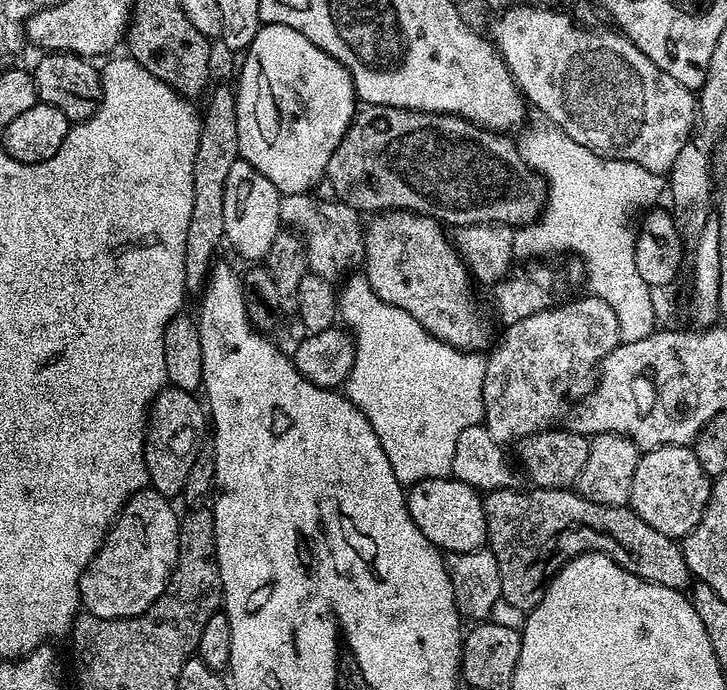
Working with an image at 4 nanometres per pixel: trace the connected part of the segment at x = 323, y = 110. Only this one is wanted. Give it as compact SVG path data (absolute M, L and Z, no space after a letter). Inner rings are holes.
M264 24L254 40L260 54L260 63L270 80L272 98L268 98L266 102L262 100L262 106L258 106L258 110L266 108L264 128L258 132L252 130L254 140L244 140L242 134L239 142L240 157L264 174L281 195L305 195L327 175L329 160L355 119L358 110L356 87L352 84L351 74L338 61L314 46L314 42L306 38L306 34L290 30L290 26Z

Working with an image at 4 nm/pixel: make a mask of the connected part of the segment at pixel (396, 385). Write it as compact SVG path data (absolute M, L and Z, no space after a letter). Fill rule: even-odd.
M351 276L338 292L339 319L345 320L356 343L353 368L343 391L378 434L400 484L411 486L430 478L451 477L458 434L484 418L482 386L488 361L481 353L463 352L442 342L406 310L382 302L367 276Z

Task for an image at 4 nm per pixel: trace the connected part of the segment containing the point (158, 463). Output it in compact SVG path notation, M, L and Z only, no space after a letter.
M165 386L152 399L148 410L148 429L144 432L144 457L148 482L158 494L176 498L183 493L196 451L206 436L206 412L197 397L173 386Z

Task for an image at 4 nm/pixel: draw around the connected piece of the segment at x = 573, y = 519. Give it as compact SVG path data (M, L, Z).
M532 486L529 487L529 489L529 492L520 492L521 490L517 490L516 488L499 488L498 490L487 493L487 495L483 497L484 513L486 514L486 530L488 531L487 547L491 548L494 558L498 558L498 574L502 577L500 598L506 602L510 602L510 606L518 606L518 610L522 610L526 614L531 612L533 608L538 606L538 602L542 602L544 589L548 587L552 577L555 576L564 565L570 563L574 557L581 556L583 552L601 552L604 556L611 558L615 564L622 566L622 570L626 570L630 574L634 574L638 578L642 578L651 584L666 586L667 588L678 588L681 590L689 587L690 573L681 545L677 543L677 541L671 540L666 534L658 534L658 530L654 530L654 526L642 522L642 518L638 518L638 514L633 512L631 507L608 508L605 504L585 500L583 496L566 488L538 488Z

